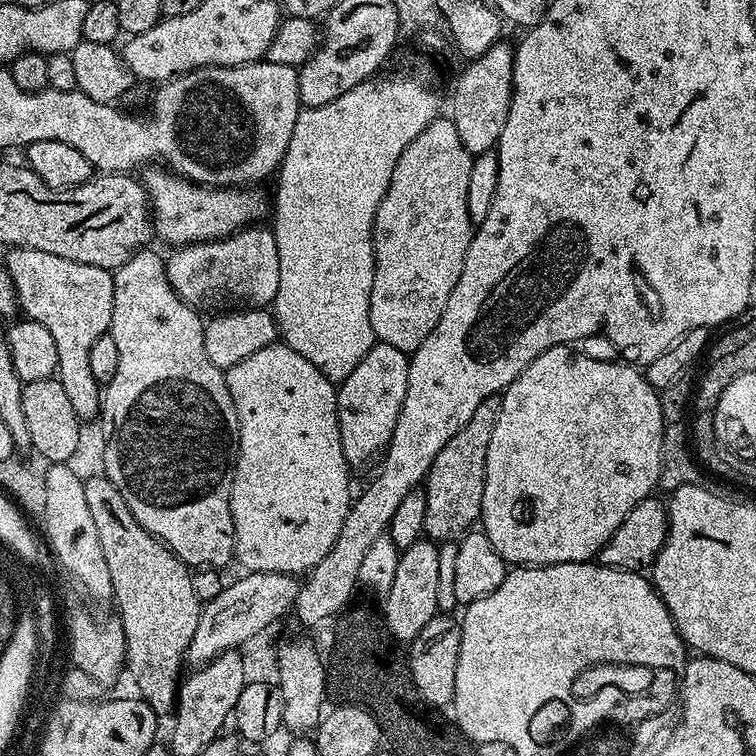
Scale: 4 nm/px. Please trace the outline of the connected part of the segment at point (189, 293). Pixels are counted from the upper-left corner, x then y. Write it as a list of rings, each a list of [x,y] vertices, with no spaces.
[[[271,227],[241,228],[220,240],[185,244],[166,260],[172,288],[197,310],[237,300],[240,306],[268,306],[278,294],[278,242]]]

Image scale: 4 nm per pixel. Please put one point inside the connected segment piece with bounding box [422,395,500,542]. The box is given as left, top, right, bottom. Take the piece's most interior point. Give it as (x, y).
(453, 487)

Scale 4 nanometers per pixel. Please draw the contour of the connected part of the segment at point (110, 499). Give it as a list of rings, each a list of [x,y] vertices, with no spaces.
[[[103,474],[87,477],[84,480],[86,502],[90,506],[90,514],[94,514],[94,527],[98,530],[98,539],[102,542],[102,551],[106,558],[106,566],[110,566],[112,594],[115,611],[124,627],[126,642],[126,668],[132,671],[132,680],[136,683],[139,699],[145,700],[157,714],[171,713],[175,709],[182,675],[180,667],[185,667],[186,653],[194,638],[194,630],[198,630],[198,618],[202,602],[198,594],[194,594],[192,572],[188,565],[168,549],[163,542],[150,535],[143,526],[130,514],[130,506],[126,506],[126,498],[118,494],[114,482],[110,482]]]

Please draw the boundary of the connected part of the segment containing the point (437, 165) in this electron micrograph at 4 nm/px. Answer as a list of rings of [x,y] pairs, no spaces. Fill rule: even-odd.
[[[437,118],[434,122],[430,122],[430,126],[426,126],[426,130],[422,130],[422,134],[418,134],[418,138],[414,138],[414,142],[410,142],[410,146],[406,146],[406,150],[402,150],[402,154],[394,166],[390,186],[378,206],[378,214],[374,218],[374,226],[372,227],[376,269],[374,270],[374,286],[370,290],[370,326],[374,330],[377,341],[381,344],[394,346],[394,350],[402,350],[406,354],[416,352],[418,346],[422,346],[422,342],[430,334],[430,330],[434,330],[442,310],[446,310],[446,301],[450,299],[454,286],[458,286],[458,278],[462,274],[462,266],[466,262],[466,250],[470,250],[474,231],[470,210],[466,210],[466,186],[470,183],[470,166],[473,159],[474,156],[466,150],[458,138],[458,131],[456,131],[452,119]]]

